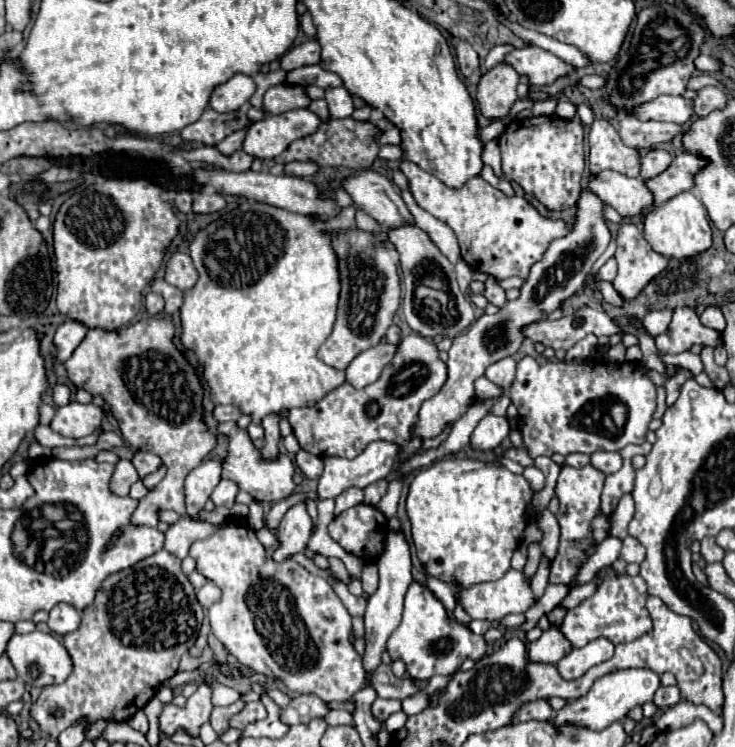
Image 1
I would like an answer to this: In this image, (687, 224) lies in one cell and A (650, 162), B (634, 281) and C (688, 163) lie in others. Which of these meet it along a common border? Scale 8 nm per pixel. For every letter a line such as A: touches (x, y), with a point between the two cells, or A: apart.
A: apart
B: touches (652, 247)
C: touches (672, 197)

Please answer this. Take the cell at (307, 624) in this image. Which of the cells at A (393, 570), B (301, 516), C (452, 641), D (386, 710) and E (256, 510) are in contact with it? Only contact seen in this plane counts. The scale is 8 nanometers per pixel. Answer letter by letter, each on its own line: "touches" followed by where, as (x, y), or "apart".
A: touches (365, 667)
B: touches (278, 561)
C: touches (412, 679)
D: touches (389, 698)
E: touches (250, 525)

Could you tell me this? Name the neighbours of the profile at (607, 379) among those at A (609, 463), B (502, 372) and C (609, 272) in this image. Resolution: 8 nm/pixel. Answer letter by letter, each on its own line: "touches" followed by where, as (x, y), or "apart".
A: touches (604, 450)
B: touches (515, 375)
C: apart

